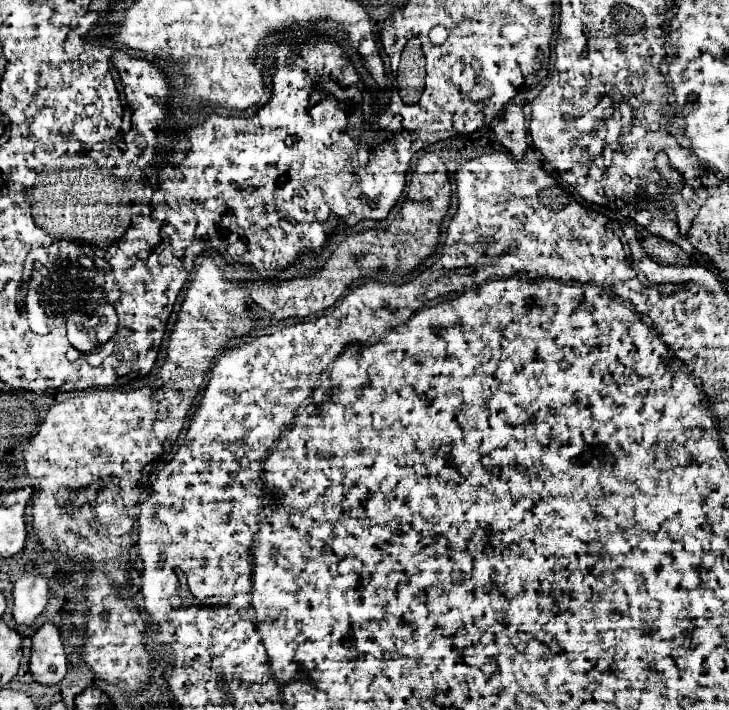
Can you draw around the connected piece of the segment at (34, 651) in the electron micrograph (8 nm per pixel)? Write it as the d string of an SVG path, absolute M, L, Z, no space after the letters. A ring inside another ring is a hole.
M47 622L33 634L29 670L41 684L57 684L67 672L67 654L59 626Z

